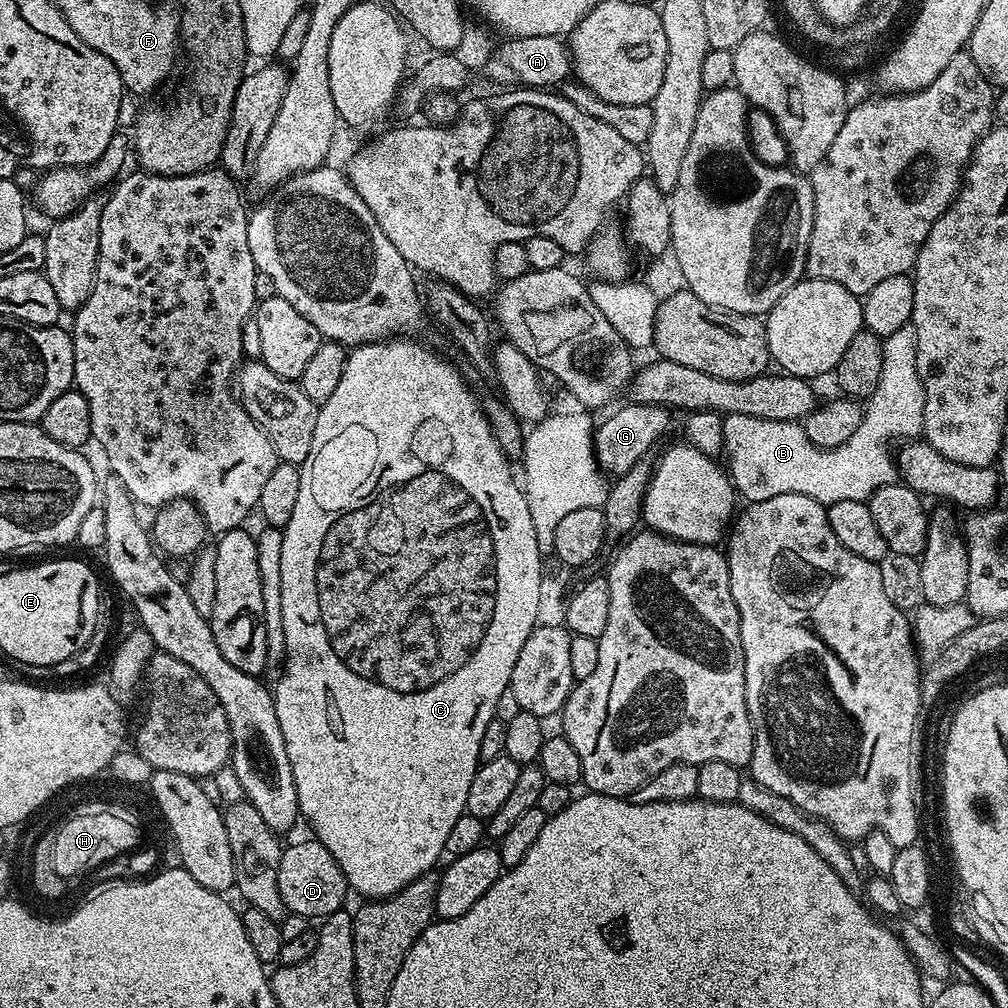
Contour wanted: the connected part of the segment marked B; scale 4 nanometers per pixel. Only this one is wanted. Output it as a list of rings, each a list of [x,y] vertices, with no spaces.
[[[909,322],[906,326],[902,326],[902,330],[894,330],[894,334],[883,337],[884,349],[882,350],[882,375],[878,378],[878,390],[874,390],[874,394],[868,397],[866,407],[864,409],[864,421],[858,426],[858,430],[854,430],[854,434],[850,434],[850,438],[846,442],[842,442],[842,446],[834,446],[833,448],[819,448],[814,446],[814,442],[810,442],[810,438],[806,438],[806,430],[803,423],[794,420],[771,420],[770,418],[754,418],[750,414],[727,414],[723,417],[724,425],[722,426],[722,434],[724,435],[725,455],[728,456],[727,469],[730,471],[732,483],[741,497],[745,496],[745,501],[755,502],[765,500],[766,498],[774,498],[778,494],[806,494],[806,498],[814,498],[819,504],[825,506],[834,502],[842,502],[843,500],[863,500],[867,501],[872,493],[877,492],[882,486],[897,483],[898,469],[894,459],[893,449],[888,449],[888,443],[895,436],[904,436],[900,438],[916,438],[923,433],[924,430],[924,387],[922,386],[922,378],[918,378],[918,334],[914,334],[914,326]]]

